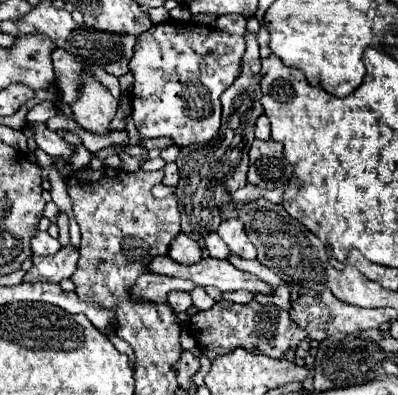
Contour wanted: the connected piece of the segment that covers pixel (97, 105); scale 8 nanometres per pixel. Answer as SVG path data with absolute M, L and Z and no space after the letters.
M82 72L80 96L72 104L74 120L88 132L106 134L108 124L118 110L118 100L92 74Z

